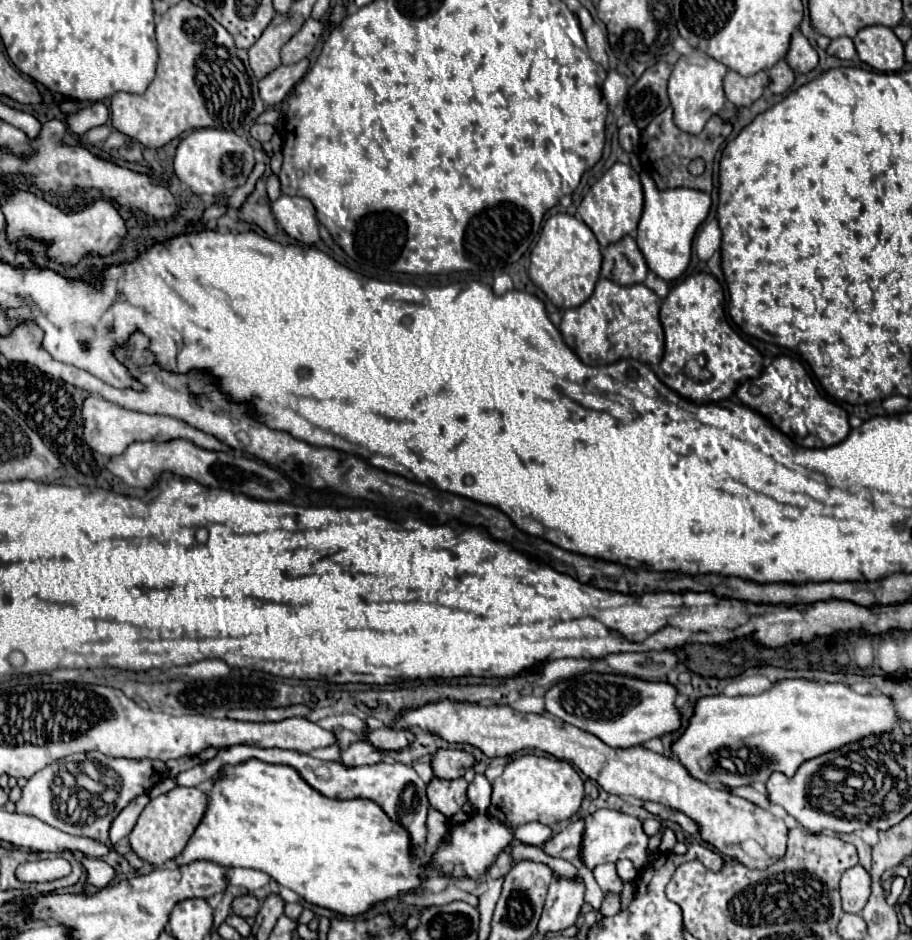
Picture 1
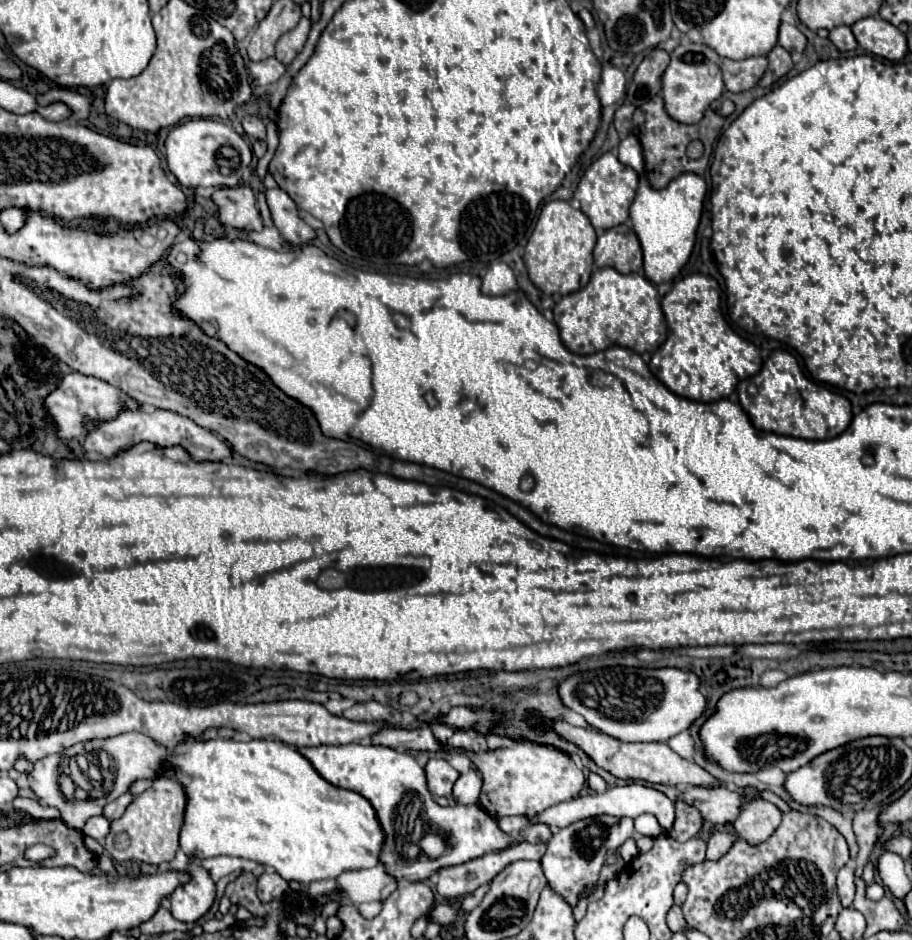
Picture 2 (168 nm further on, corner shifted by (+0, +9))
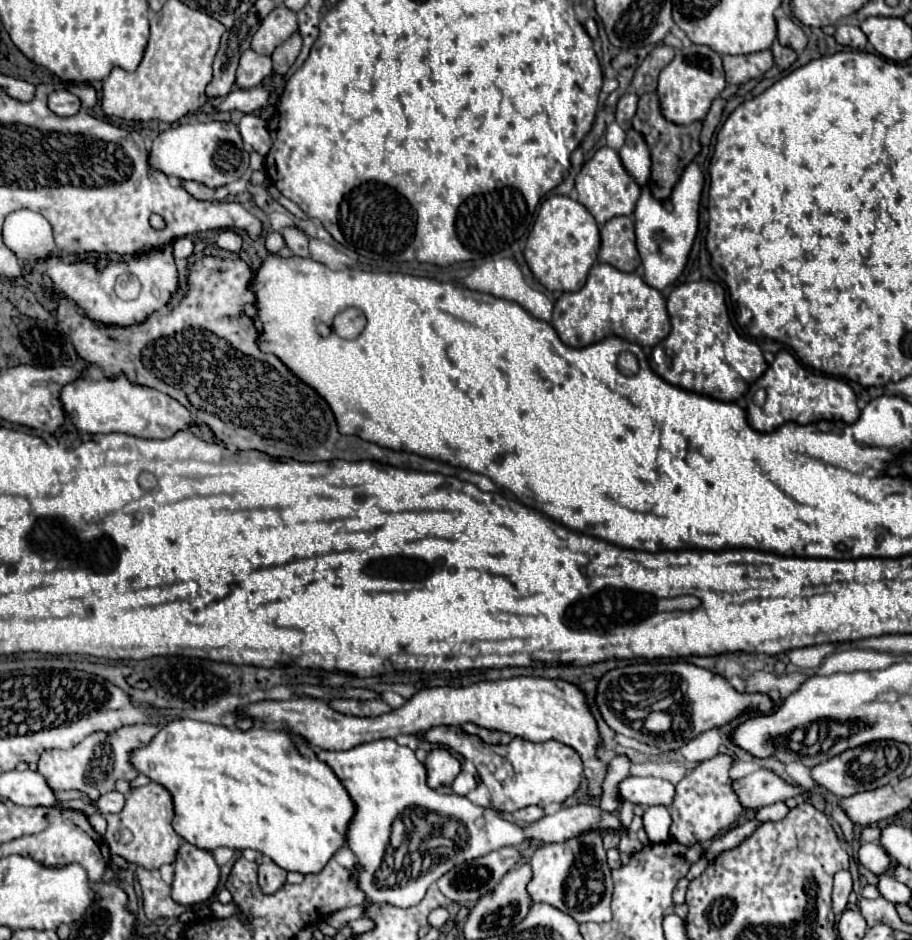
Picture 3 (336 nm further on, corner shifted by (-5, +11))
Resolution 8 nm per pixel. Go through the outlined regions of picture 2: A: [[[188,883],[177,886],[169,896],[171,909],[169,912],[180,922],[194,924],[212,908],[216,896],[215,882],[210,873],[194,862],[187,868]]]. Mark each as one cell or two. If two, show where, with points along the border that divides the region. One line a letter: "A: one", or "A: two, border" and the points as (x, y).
A: one

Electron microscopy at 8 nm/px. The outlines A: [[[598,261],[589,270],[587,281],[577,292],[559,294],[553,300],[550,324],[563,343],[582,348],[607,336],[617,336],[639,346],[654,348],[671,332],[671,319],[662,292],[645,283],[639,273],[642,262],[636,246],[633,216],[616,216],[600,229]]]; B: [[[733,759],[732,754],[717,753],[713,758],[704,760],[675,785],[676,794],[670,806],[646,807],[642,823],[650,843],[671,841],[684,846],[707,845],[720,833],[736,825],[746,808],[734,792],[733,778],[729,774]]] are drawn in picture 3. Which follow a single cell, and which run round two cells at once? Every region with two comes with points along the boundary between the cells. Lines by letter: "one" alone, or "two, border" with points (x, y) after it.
A: two, border (597, 262), (608, 263), (623, 271), (638, 272)
B: two, border (668, 807), (667, 809), (671, 817), (668, 835), (671, 840)

